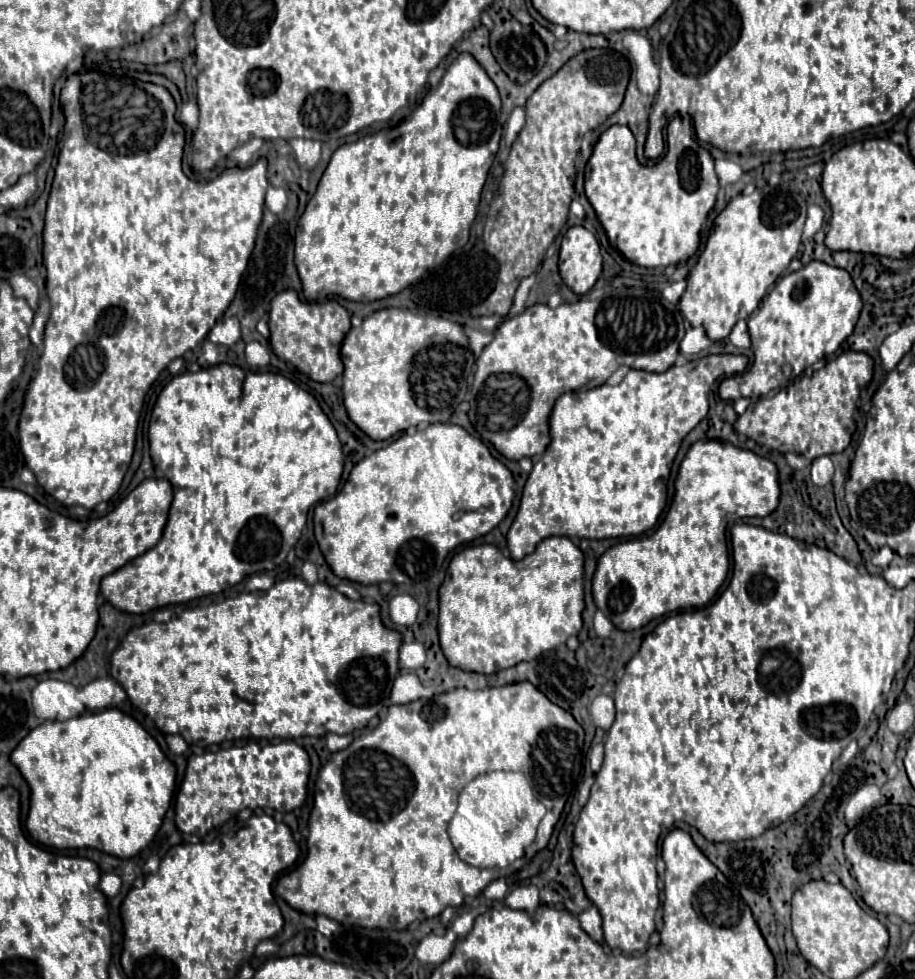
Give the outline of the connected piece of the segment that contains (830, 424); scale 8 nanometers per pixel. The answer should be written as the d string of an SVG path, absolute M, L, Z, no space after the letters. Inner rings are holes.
M844 352L810 378L802 376L800 380L776 392L772 398L752 402L748 410L738 416L734 430L746 438L752 438L760 446L778 450L782 454L796 452L804 454L806 458L816 458L842 452L850 444L850 438L856 430L856 402L861 390L873 377L873 366L872 358L864 352Z

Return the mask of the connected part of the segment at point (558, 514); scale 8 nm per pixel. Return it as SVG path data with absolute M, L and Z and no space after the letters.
M710 354L666 372L630 370L620 384L602 384L592 390L562 394L550 414L550 444L528 474L518 514L508 530L508 548L514 560L532 554L536 544L548 536L620 538L640 536L658 524L666 506L666 482L682 438L708 414L710 386L722 378L744 372L746 356Z

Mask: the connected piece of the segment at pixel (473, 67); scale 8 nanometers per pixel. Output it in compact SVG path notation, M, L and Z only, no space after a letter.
M462 52L436 88L398 126L340 146L296 228L296 268L306 300L342 296L372 302L398 294L468 242L480 192L502 136L500 94L472 54Z

